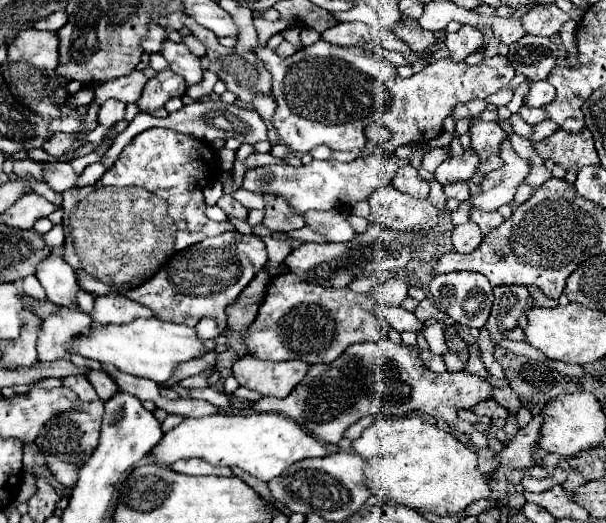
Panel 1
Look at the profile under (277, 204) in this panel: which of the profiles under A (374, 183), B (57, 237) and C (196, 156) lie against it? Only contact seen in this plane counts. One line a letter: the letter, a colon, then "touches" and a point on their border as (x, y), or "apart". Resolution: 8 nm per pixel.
A: touches (285, 201)
B: apart
C: apart

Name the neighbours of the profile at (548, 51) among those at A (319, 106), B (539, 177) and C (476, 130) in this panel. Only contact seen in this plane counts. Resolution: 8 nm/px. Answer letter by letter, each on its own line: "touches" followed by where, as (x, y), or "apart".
A: touches (510, 64)
B: apart
C: apart

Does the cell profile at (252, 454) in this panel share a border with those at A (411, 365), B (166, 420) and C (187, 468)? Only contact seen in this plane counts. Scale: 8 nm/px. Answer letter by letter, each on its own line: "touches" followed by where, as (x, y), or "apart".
A: touches (297, 423)
B: touches (174, 427)
C: touches (203, 459)

